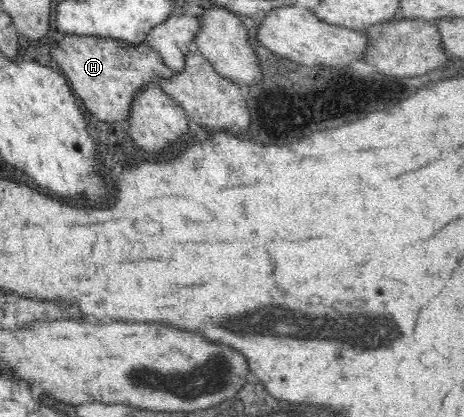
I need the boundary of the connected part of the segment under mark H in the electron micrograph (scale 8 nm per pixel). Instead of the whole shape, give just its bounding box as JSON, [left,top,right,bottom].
[50,34,174,125]

